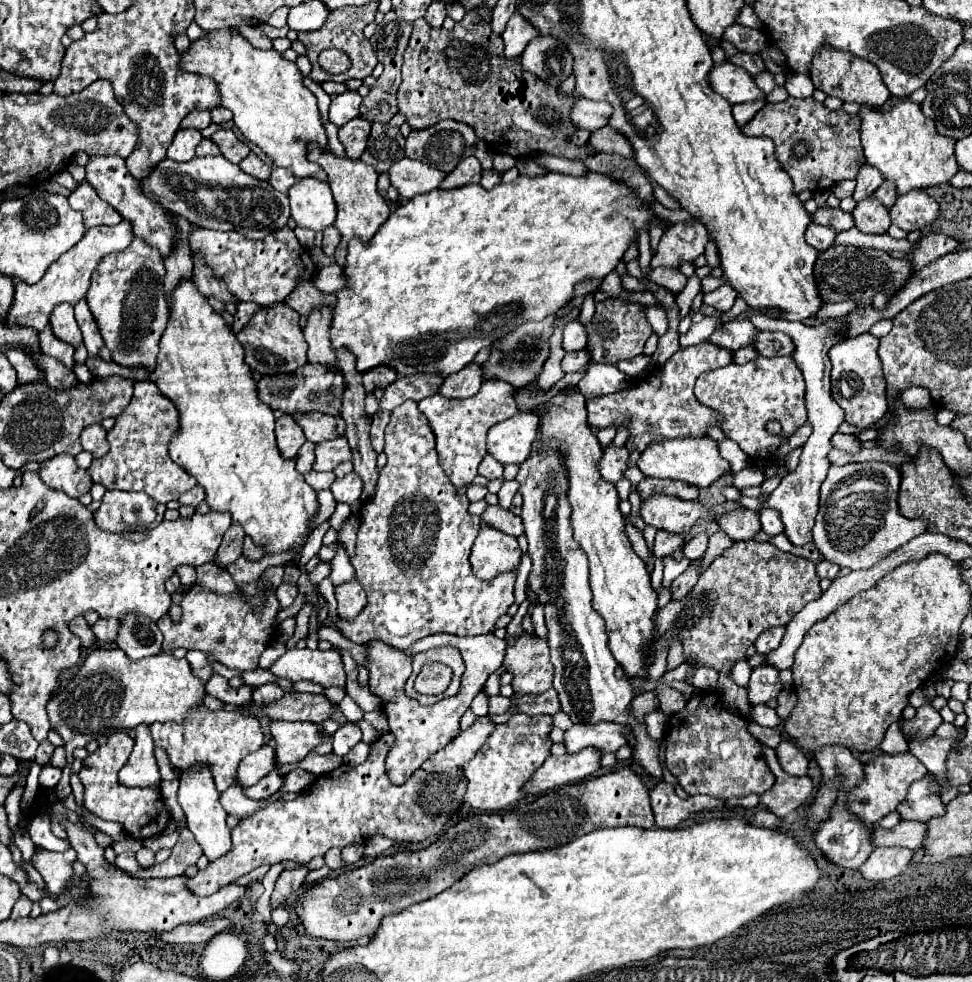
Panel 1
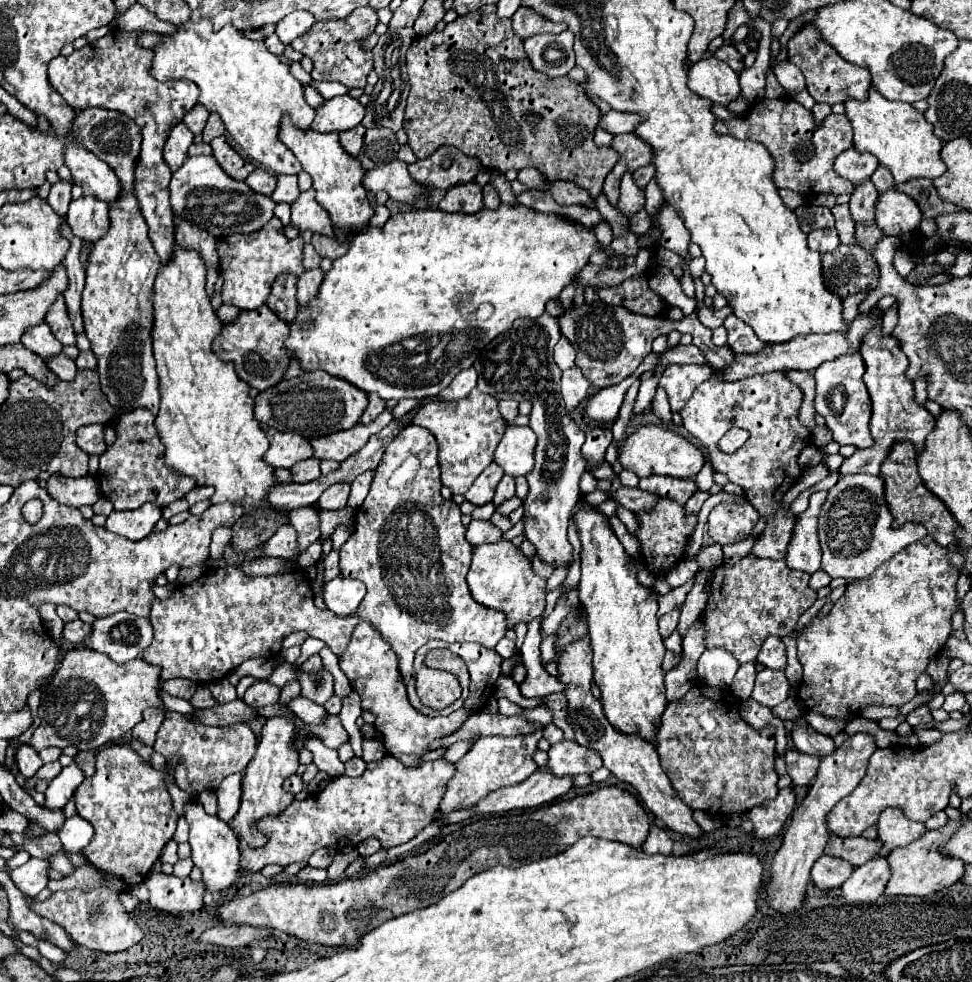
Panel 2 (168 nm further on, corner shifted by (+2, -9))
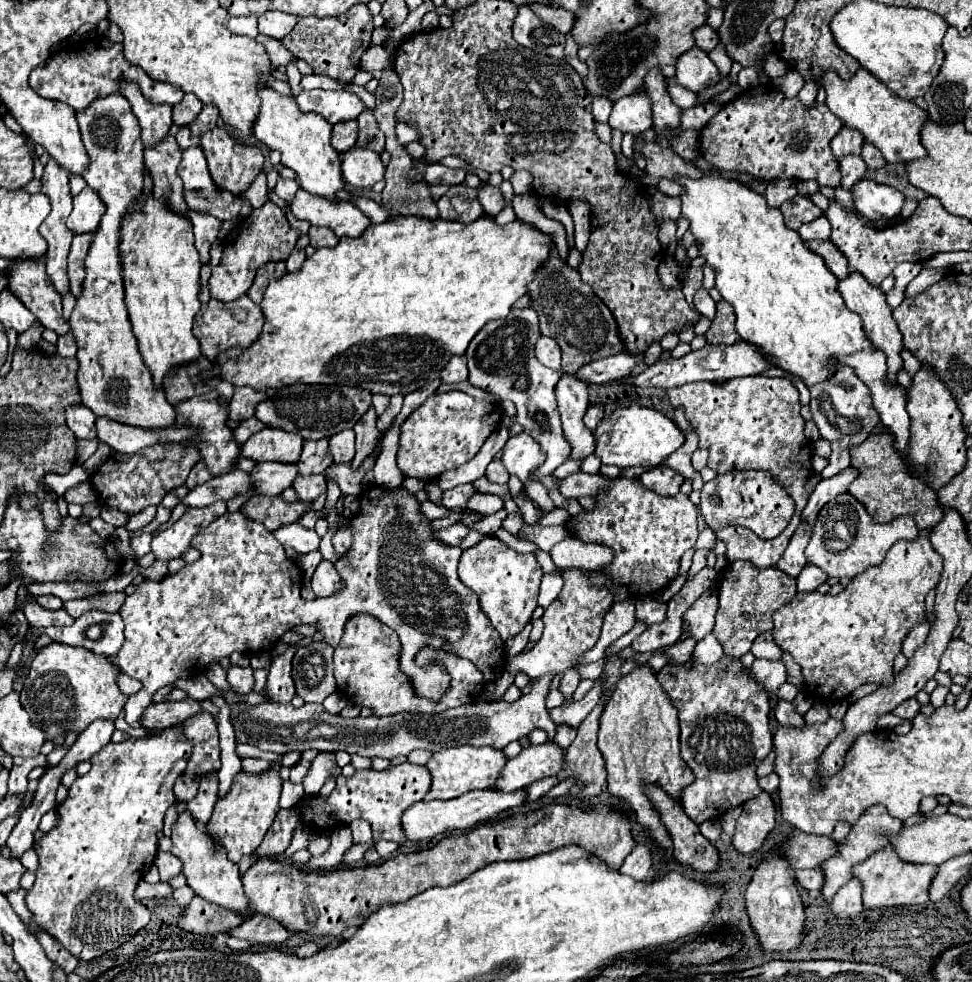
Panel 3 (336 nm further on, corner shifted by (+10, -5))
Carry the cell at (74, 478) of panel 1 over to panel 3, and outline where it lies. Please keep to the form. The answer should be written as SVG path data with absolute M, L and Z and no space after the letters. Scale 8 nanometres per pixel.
M85 481L85 483L77 485L77 487L71 487L65 493L65 501L67 503L79 503L79 505L93 503L93 501L97 501L97 491L93 489L93 485L89 481Z

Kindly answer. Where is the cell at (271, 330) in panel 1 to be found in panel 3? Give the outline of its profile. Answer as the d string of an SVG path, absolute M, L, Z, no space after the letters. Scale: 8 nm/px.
M241 295L237 301L231 301L231 303L221 303L217 299L209 299L207 305L201 305L201 309L199 309L197 317L195 317L193 335L199 339L201 353L209 361L215 361L215 357L221 351L227 351L231 347L245 349L251 343L255 343L261 329L263 329L263 313L261 313L261 309L247 295Z

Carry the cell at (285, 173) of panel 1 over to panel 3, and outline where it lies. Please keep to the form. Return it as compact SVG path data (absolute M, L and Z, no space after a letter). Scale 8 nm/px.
M279 179L277 185L275 185L275 193L283 201L291 201L295 197L297 189L299 189L299 183L295 179Z

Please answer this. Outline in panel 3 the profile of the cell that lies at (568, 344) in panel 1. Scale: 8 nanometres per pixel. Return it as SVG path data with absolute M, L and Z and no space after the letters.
M541 337L541 339L537 339L535 357L537 357L545 367L561 373L561 349L559 349L557 341L553 341L551 337Z

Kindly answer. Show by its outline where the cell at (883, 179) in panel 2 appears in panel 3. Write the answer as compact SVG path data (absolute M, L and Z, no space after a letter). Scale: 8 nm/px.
M863 141L863 151L861 157L865 159L869 169L879 169L885 165L885 159L881 157L881 151L875 145L869 145L869 141Z

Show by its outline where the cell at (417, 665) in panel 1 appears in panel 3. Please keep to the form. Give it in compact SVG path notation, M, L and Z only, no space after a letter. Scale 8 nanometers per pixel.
M371 487L367 493L363 491L359 499L361 511L351 519L353 545L345 553L345 557L335 563L335 569L343 581L343 589L331 596L312 601L301 599L302 576L295 561L285 557L283 545L273 537L271 531L267 531L261 523L245 517L241 511L227 511L223 517L213 521L213 525L193 537L193 547L201 553L195 563L185 565L183 569L163 577L161 581L141 581L119 609L119 615L125 621L125 643L113 657L113 663L123 673L143 683L143 687L133 693L125 705L127 723L131 727L141 727L139 719L143 711L153 703L151 697L157 689L171 685L181 677L195 677L201 673L199 669L207 667L211 661L221 661L223 657L229 657L233 651L265 653L267 649L273 649L275 641L279 641L281 635L295 625L315 623L317 629L325 635L325 641L331 647L337 647L347 619L359 613L367 613L379 619L383 625L391 627L399 635L403 645L401 669L411 678L417 695L439 701L441 695L449 689L451 681L451 677L437 663L429 665L427 669L415 664L415 655L423 647L443 649L455 653L457 657L469 659L483 673L485 683L495 681L503 673L505 649L497 629L493 629L491 621L481 611L477 595L469 591L469 587L465 587L457 577L457 563L463 551L459 547L441 545L433 539L433 533L429 531L429 521L423 519L423 515L419 513L419 503L403 487L391 491Z

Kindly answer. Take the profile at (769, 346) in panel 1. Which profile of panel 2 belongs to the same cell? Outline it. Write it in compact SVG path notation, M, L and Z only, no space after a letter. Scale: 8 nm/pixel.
M729 315L723 323L723 327L727 329L729 333L729 341L727 345L733 349L733 353L737 355L749 355L749 353L759 353L761 349L769 347L765 345L749 325L745 325L739 317L735 315Z

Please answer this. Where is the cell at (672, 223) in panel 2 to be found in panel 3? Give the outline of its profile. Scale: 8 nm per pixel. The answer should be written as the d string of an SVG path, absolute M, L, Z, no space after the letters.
M651 191L649 199L653 203L653 215L657 219L661 219L661 217L669 217L673 221L679 219L679 215L681 215L681 197L667 197L661 191Z

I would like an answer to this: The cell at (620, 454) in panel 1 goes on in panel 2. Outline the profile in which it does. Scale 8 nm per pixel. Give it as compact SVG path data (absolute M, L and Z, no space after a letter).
M593 427L587 431L587 439L581 447L581 455L585 457L589 467L599 467L605 463L605 451L611 445L613 435L609 427Z

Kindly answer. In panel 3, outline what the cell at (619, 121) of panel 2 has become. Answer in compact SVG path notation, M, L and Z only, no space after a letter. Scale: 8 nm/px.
M647 93L621 97L621 101L613 105L609 117L609 125L613 129L631 135L641 135L651 127L651 123L653 123L653 115L651 115L651 101Z

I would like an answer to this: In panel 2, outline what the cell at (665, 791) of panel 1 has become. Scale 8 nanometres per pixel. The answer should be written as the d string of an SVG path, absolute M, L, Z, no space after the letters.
M651 825L651 833L647 837L647 841L643 843L643 851L645 853L671 853L671 847L673 847L673 841L671 837L667 835L665 829L657 827L657 825Z

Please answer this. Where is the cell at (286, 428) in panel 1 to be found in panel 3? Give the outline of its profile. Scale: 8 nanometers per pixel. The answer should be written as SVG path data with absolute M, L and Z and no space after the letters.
M263 429L249 437L249 441L241 447L241 455L261 461L277 461L277 463L297 463L301 455L303 439L297 433L287 433L283 429Z

